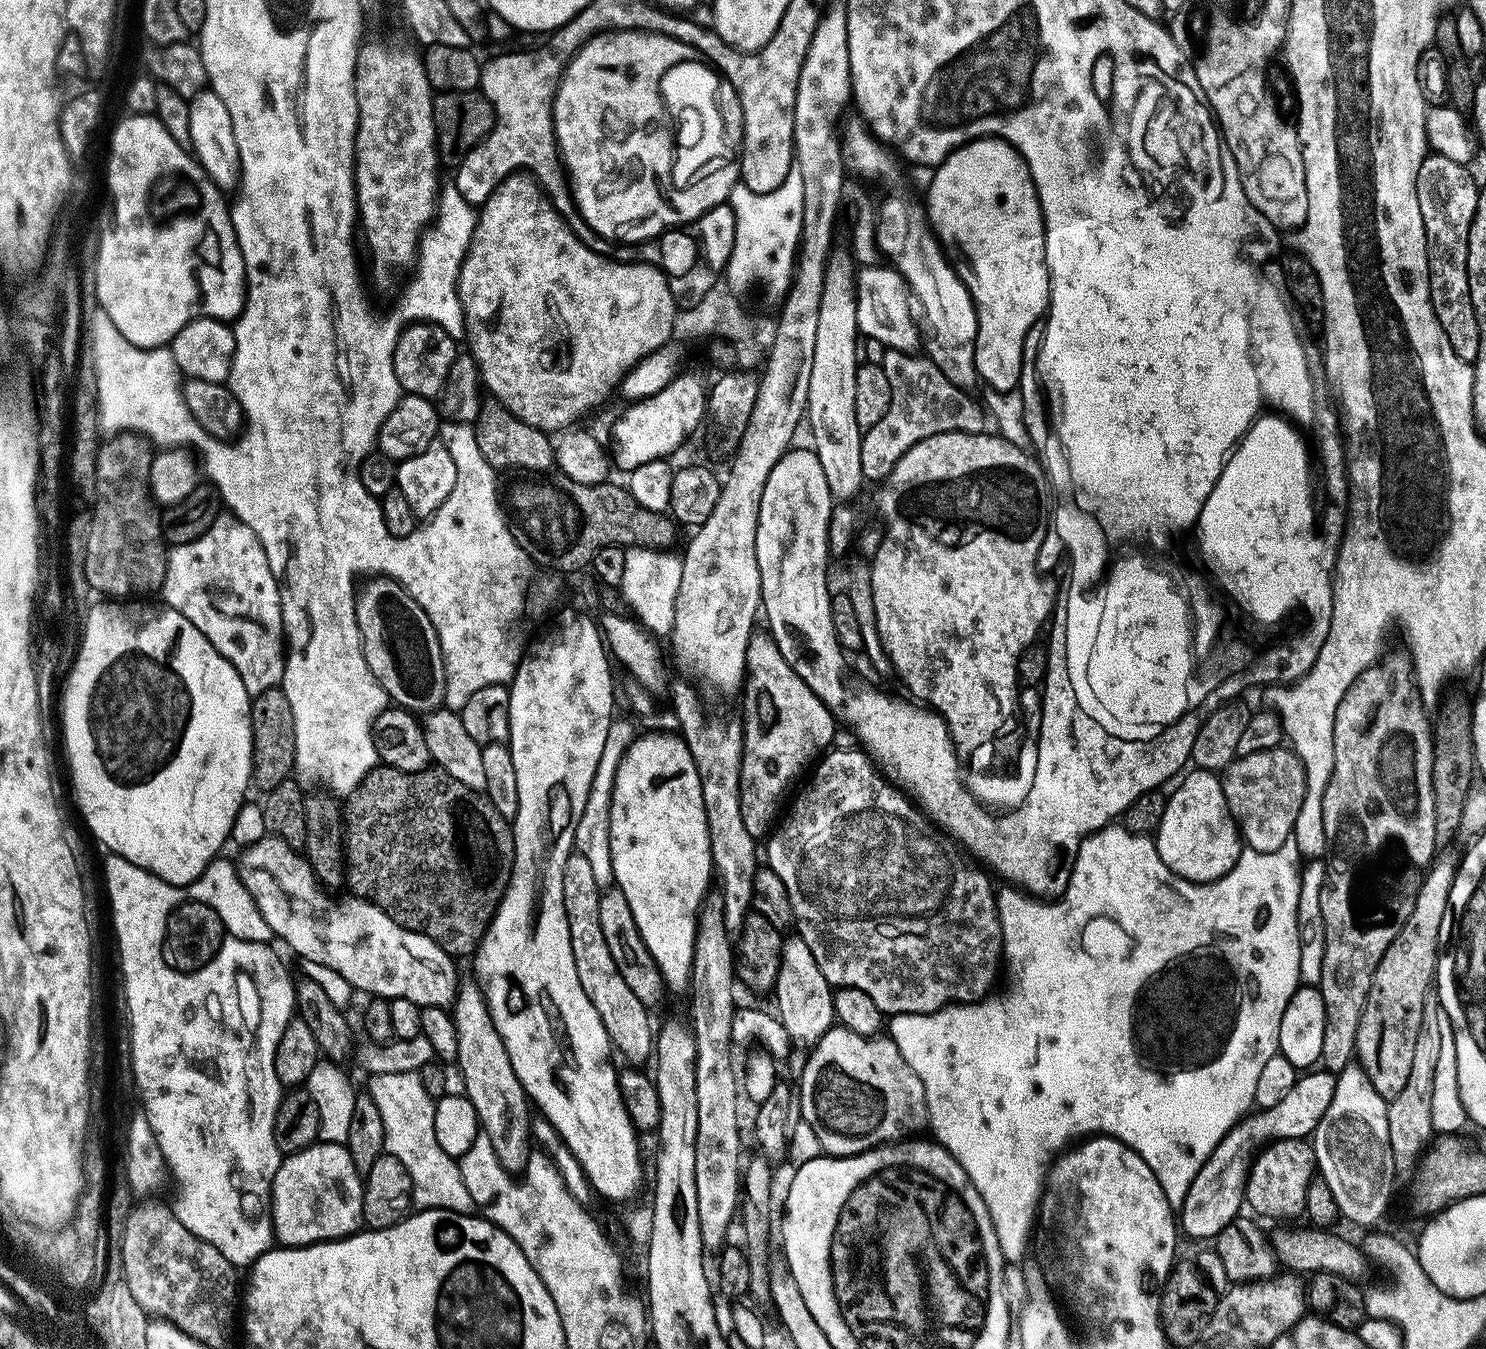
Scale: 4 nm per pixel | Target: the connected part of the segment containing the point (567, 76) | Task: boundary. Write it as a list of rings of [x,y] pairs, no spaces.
[[[605,31],[591,37],[587,42],[581,43],[577,47],[576,55],[573,56],[568,69],[564,71],[564,76],[560,80],[560,89],[556,92],[556,102],[552,107],[552,121],[556,126],[556,141],[560,149],[560,155],[564,162],[567,175],[570,177],[570,187],[576,202],[576,207],[580,209],[580,215],[600,236],[607,240],[622,244],[640,244],[648,240],[651,236],[656,236],[660,231],[675,229],[677,226],[691,225],[692,221],[698,217],[706,215],[711,208],[717,204],[725,203],[729,199],[729,191],[737,183],[738,176],[735,171],[725,170],[720,175],[709,174],[706,180],[692,180],[690,184],[676,184],[674,172],[676,172],[676,162],[682,158],[682,140],[680,140],[680,130],[678,130],[678,120],[672,110],[664,108],[664,80],[668,74],[674,74],[684,68],[684,74],[688,78],[694,74],[694,70],[701,68],[705,61],[700,52],[691,44],[684,44],[674,37],[663,36],[656,32],[649,31]]]

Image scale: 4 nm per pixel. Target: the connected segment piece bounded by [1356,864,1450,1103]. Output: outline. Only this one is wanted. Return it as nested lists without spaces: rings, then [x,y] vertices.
[[[1440,864],[1440,868],[1434,869],[1436,872],[1428,868],[1427,873],[1432,876],[1432,880],[1440,880],[1440,884],[1421,882],[1413,913],[1402,926],[1398,938],[1390,942],[1386,954],[1382,954],[1378,970],[1374,970],[1370,994],[1366,998],[1358,1026],[1358,1063],[1379,1096],[1388,1103],[1402,1092],[1409,1080],[1414,1062],[1414,1042],[1418,1042],[1418,1032],[1422,1026],[1422,1006],[1429,1003],[1436,978],[1438,953],[1442,948],[1442,914],[1446,914],[1450,894],[1448,864]]]

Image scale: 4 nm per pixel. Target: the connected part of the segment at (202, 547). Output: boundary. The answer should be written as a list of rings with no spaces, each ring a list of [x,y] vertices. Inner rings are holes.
[[[217,515],[216,520],[198,538],[189,544],[175,545],[168,553],[168,569],[162,589],[163,603],[178,610],[221,654],[238,670],[242,686],[246,686],[249,697],[262,694],[262,690],[277,687],[284,679],[284,662],[286,659],[286,637],[284,619],[280,605],[280,585],[276,583],[266,558],[262,542],[243,524],[236,515]]]

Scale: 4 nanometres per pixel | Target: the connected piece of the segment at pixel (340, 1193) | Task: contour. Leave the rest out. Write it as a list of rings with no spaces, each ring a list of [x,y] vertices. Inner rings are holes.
[[[317,1142],[300,1152],[285,1155],[280,1161],[276,1177],[272,1179],[270,1211],[275,1239],[284,1246],[307,1246],[338,1240],[361,1231],[364,1224],[364,1181],[356,1173],[353,1153],[343,1144]]]

